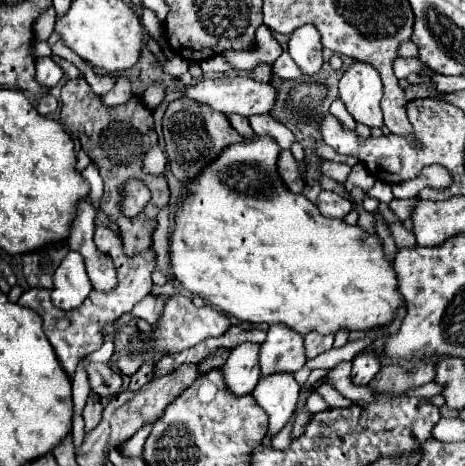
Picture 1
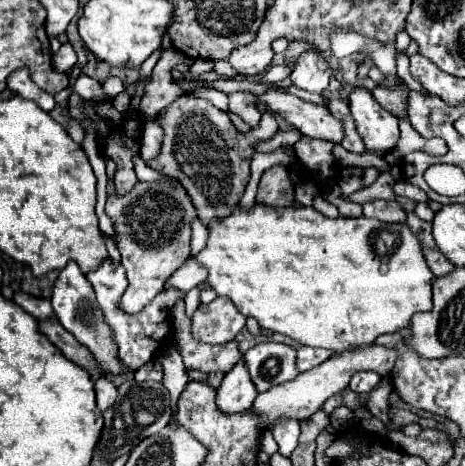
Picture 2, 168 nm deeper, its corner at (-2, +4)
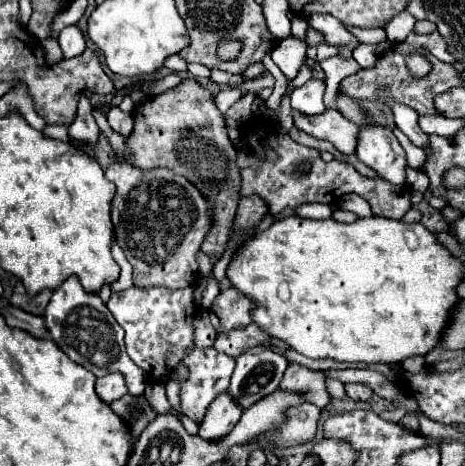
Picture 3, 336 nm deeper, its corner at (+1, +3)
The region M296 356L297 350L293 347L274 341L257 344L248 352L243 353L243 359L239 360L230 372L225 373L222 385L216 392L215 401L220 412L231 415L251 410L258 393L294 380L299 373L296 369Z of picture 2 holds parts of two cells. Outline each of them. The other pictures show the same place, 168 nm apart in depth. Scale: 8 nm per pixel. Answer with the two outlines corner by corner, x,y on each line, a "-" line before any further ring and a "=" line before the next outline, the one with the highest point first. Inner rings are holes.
266,342
263,344
257,344
250,348
248,352
243,353
243,362
248,369
250,379
254,383
254,386
258,393
266,392
278,384
289,382
294,380
298,376
298,370
296,369
296,356
297,350
287,344
281,344
277,342
=
241,359
230,372
225,373
222,385
216,392
215,401
220,412
231,415
251,410
256,396
258,392

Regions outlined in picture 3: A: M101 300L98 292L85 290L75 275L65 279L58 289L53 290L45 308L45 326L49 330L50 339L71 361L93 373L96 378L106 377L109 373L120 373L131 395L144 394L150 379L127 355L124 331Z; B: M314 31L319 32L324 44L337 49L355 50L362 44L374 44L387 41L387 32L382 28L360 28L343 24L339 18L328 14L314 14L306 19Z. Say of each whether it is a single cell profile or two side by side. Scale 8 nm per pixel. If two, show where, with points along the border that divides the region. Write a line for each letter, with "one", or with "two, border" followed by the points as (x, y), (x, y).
A: one
B: two, border (345, 24), (353, 34), (362, 43)

